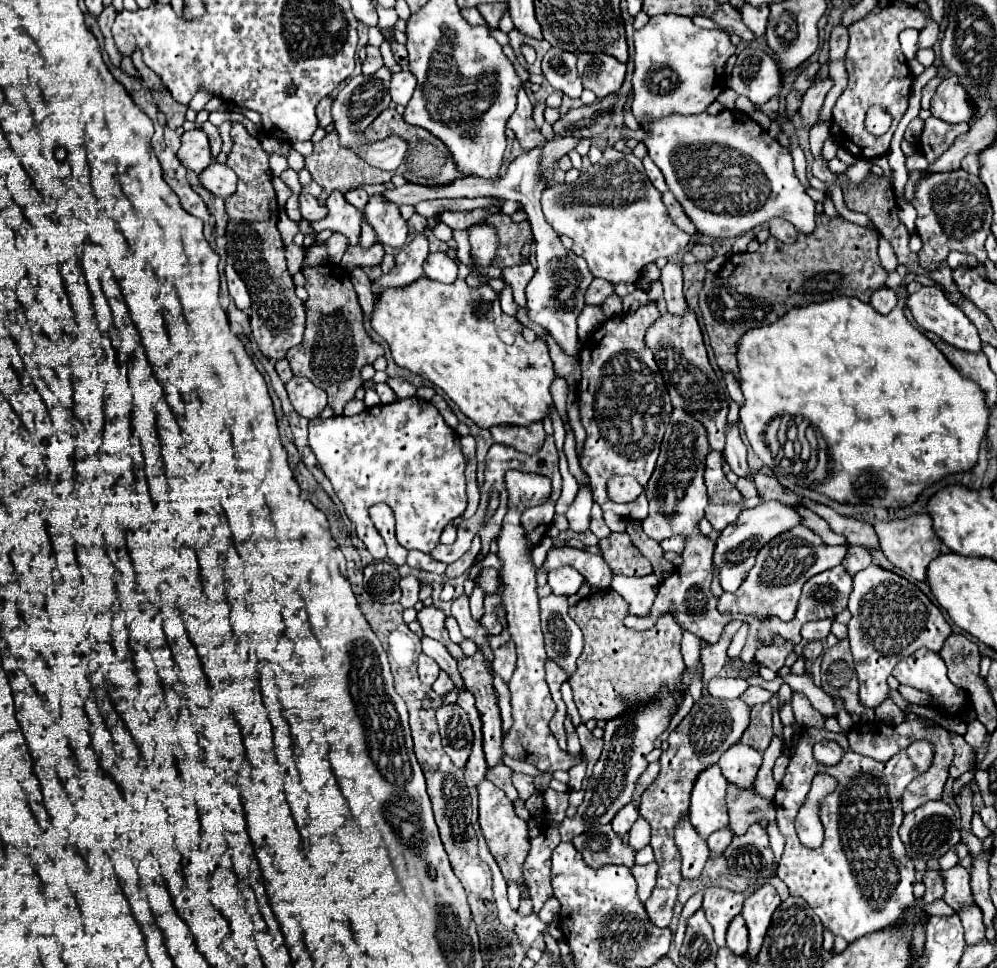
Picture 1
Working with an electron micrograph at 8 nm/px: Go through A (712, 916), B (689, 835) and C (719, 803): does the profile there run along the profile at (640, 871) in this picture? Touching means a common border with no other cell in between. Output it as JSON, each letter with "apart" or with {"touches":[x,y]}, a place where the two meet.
{"A":"apart","B":"apart","C":"apart"}

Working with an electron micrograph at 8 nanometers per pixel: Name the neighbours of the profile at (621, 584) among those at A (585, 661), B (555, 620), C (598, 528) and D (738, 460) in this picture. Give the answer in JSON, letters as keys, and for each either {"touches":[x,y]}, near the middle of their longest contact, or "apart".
{"A":{"touches":[621,597]},"B":"apart","C":"apart","D":"apart"}

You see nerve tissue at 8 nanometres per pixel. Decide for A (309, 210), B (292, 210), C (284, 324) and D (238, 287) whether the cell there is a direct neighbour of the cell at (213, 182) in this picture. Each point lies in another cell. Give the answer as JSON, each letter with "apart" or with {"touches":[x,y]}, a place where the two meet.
{"A":"apart","B":"apart","C":{"touches":[237,180]},"D":"apart"}

